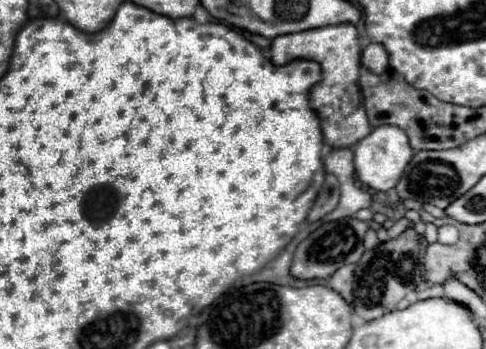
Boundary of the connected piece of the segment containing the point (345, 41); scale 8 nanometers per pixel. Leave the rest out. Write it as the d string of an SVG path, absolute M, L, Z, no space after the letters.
M341 23L341 25L327 25L311 31L279 35L273 39L271 45L271 61L275 65L285 65L295 59L311 59L317 61L323 69L323 79L311 89L309 101L315 113L321 119L323 139L331 147L351 147L359 143L359 139L371 133L363 97L359 89L359 65L361 65L361 45L355 25Z

